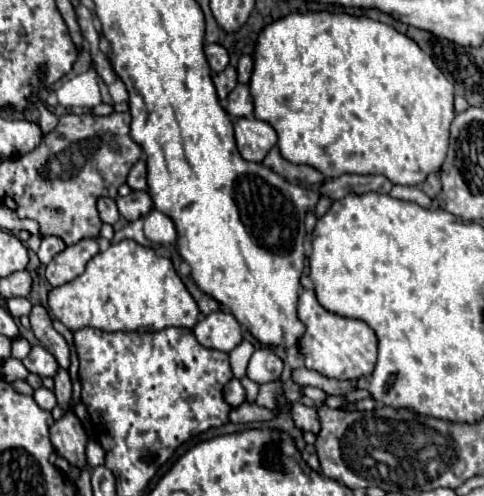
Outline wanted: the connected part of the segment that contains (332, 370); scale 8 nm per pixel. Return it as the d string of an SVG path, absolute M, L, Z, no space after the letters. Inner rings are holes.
M303 291L299 295L297 315L307 327L299 339L299 355L303 357L307 369L331 379L359 379L373 373L377 363L377 337L367 323L323 309L313 291Z

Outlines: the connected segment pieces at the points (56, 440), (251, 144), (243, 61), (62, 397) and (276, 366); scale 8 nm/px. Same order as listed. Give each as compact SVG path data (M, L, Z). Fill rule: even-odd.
M67 411L59 421L51 425L49 433L51 433L51 443L59 455L63 455L71 465L77 467L87 465L85 461L87 435L75 413Z
M255 117L235 119L235 141L243 159L261 163L267 151L277 143L277 133L269 123Z
M243 55L239 59L239 65L237 65L237 75L239 75L239 81L241 83L247 83L253 75L253 57L251 55Z
M59 367L57 369L57 375L53 377L55 379L55 395L57 395L57 403L61 405L67 405L71 401L71 379L69 379L69 373Z
M261 347L253 353L249 367L247 367L247 377L255 383L267 383L279 379L283 371L283 361L267 347Z

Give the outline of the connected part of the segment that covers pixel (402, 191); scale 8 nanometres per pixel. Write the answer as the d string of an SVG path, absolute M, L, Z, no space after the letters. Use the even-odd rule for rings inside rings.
M393 185L391 197L395 199L401 199L401 201L413 201L421 207L431 207L431 199L419 189L419 187L401 187L401 185Z

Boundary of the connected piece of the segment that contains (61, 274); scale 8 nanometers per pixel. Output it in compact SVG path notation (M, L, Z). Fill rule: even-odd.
M83 239L77 243L77 247L67 247L59 255L53 257L53 261L47 265L45 277L51 287L65 285L79 277L85 271L87 261L99 253L97 239Z

